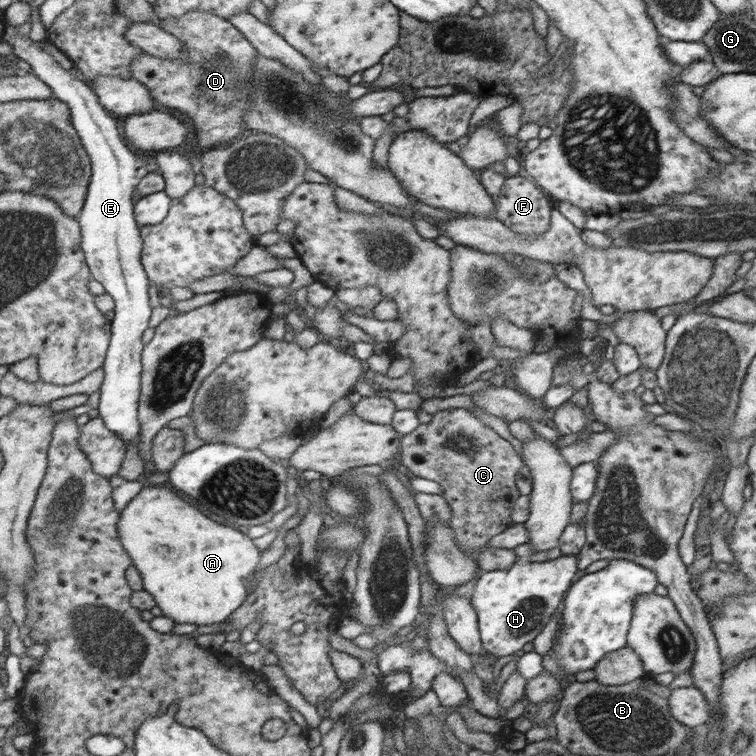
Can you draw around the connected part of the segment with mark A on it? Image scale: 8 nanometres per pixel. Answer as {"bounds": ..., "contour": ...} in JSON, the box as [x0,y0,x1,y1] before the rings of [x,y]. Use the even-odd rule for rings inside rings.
{"bounds":[120,486,257,626],"contour":[[[145,486],[120,514],[121,543],[142,574],[144,589],[161,609],[163,616],[170,618],[174,624],[207,626],[225,621],[241,604],[241,582],[247,584],[257,566],[257,548],[253,546],[251,538],[235,528],[207,520],[177,494],[159,486]]]}

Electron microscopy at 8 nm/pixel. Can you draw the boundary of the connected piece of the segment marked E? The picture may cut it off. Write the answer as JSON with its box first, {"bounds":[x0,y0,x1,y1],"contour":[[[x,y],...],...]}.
{"bounds":[4,25,156,450],"contour":[[[6,25],[4,39],[13,48],[13,59],[22,59],[31,67],[43,83],[51,89],[56,99],[69,104],[73,127],[77,129],[82,143],[92,161],[92,178],[88,198],[81,214],[77,216],[82,228],[82,244],[92,269],[93,278],[100,282],[105,291],[114,299],[115,315],[112,324],[112,342],[104,362],[105,380],[100,388],[99,416],[127,444],[137,443],[140,450],[141,423],[139,405],[142,391],[142,354],[144,351],[143,332],[149,328],[149,277],[142,263],[144,247],[141,231],[135,214],[133,193],[143,176],[156,171],[156,162],[151,158],[141,161],[127,146],[123,131],[119,130],[121,120],[111,118],[101,105],[99,95],[89,86],[87,80],[78,79],[61,68],[51,54],[33,44],[28,35],[20,34],[19,26]]]}

